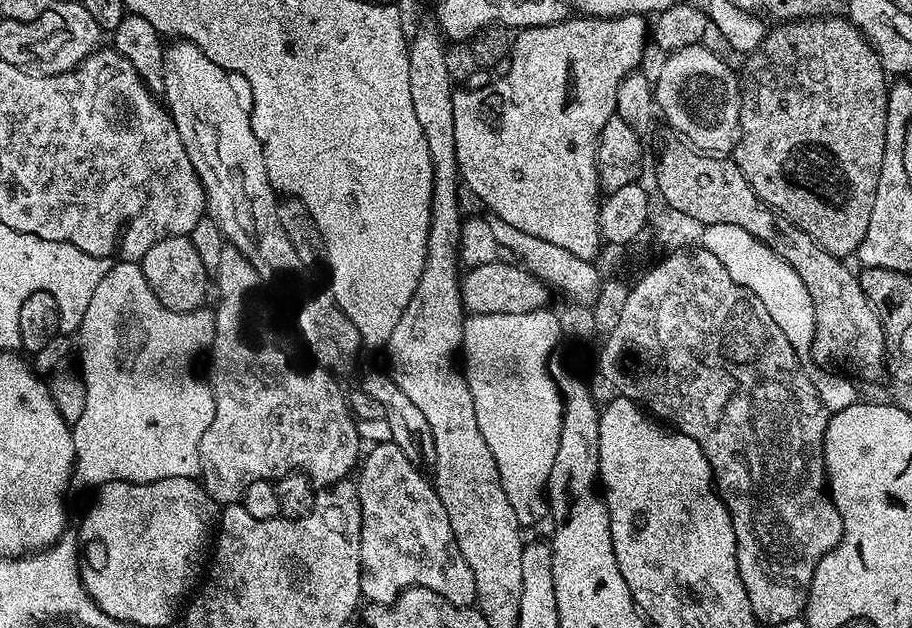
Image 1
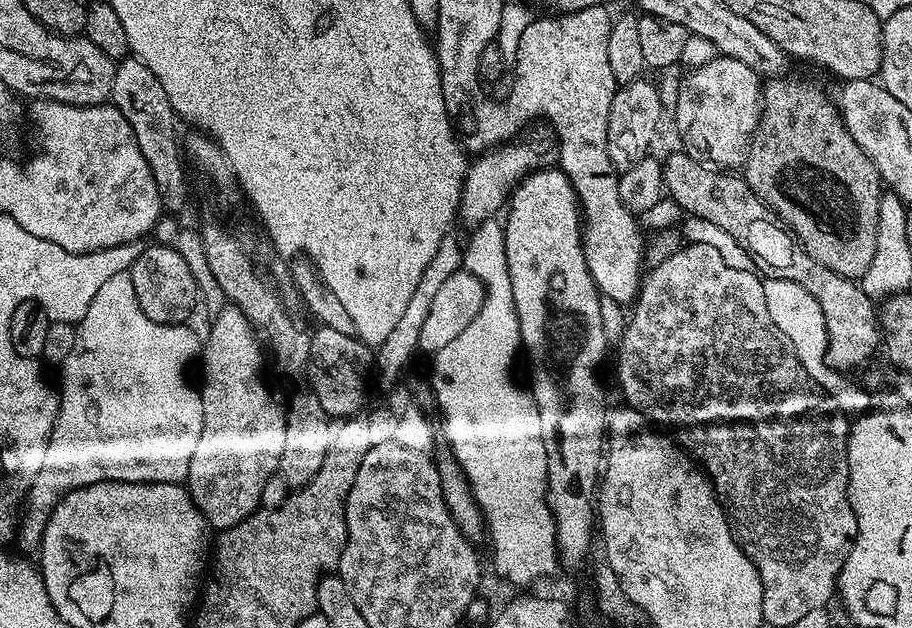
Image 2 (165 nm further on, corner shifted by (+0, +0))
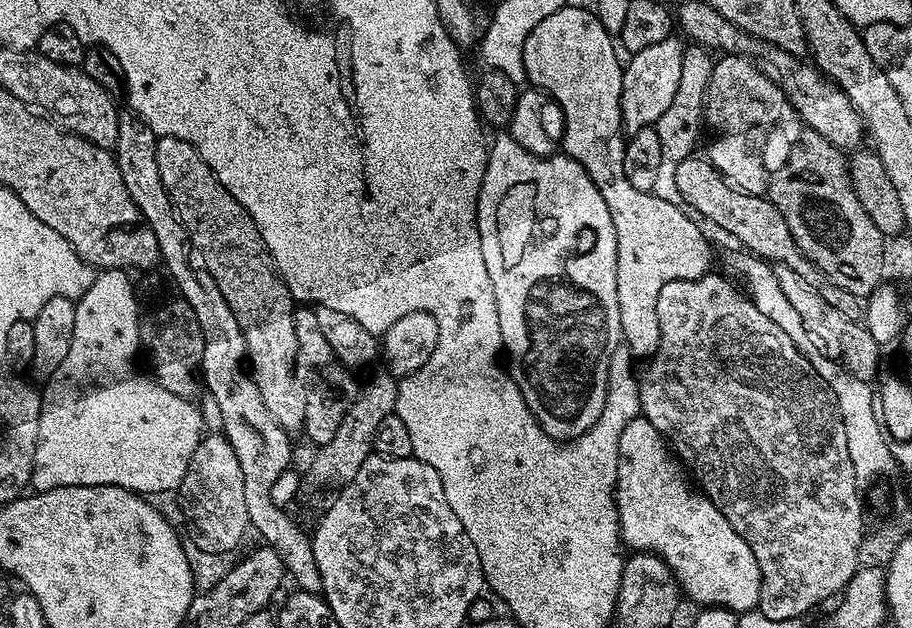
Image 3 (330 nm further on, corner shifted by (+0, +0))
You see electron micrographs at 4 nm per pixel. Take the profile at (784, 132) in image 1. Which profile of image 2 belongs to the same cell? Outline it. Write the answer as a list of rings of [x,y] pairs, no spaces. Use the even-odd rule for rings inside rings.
[[[772,78],[763,85],[762,88],[762,111],[760,123],[756,125],[756,135],[752,137],[752,147],[748,150],[748,159],[742,165],[742,175],[744,181],[758,194],[758,198],[763,204],[768,205],[781,221],[786,225],[789,232],[798,241],[799,247],[810,254],[826,270],[834,270],[834,274],[842,274],[848,280],[859,281],[862,274],[866,274],[866,269],[874,259],[874,250],[878,246],[878,202],[882,195],[882,181],[874,162],[850,138],[850,130],[846,130],[844,119],[840,116],[840,109],[820,88],[815,88],[812,84],[803,84],[800,80],[788,80],[789,78]]]

